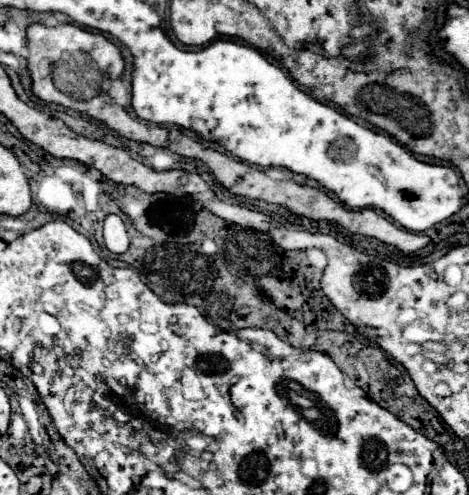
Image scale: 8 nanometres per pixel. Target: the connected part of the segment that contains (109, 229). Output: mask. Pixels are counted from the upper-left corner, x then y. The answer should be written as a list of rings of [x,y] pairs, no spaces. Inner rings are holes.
[[[108,215],[104,219],[104,245],[112,253],[124,253],[128,249],[126,227],[118,215]]]

